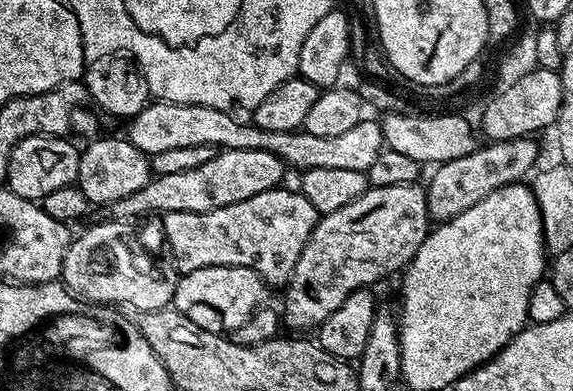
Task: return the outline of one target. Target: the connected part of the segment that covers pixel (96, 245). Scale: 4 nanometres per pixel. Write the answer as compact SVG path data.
M107 220L73 237L64 257L62 281L73 294L97 304L133 306L136 312L163 310L176 291L178 271L167 261L159 262L132 231L128 220Z

